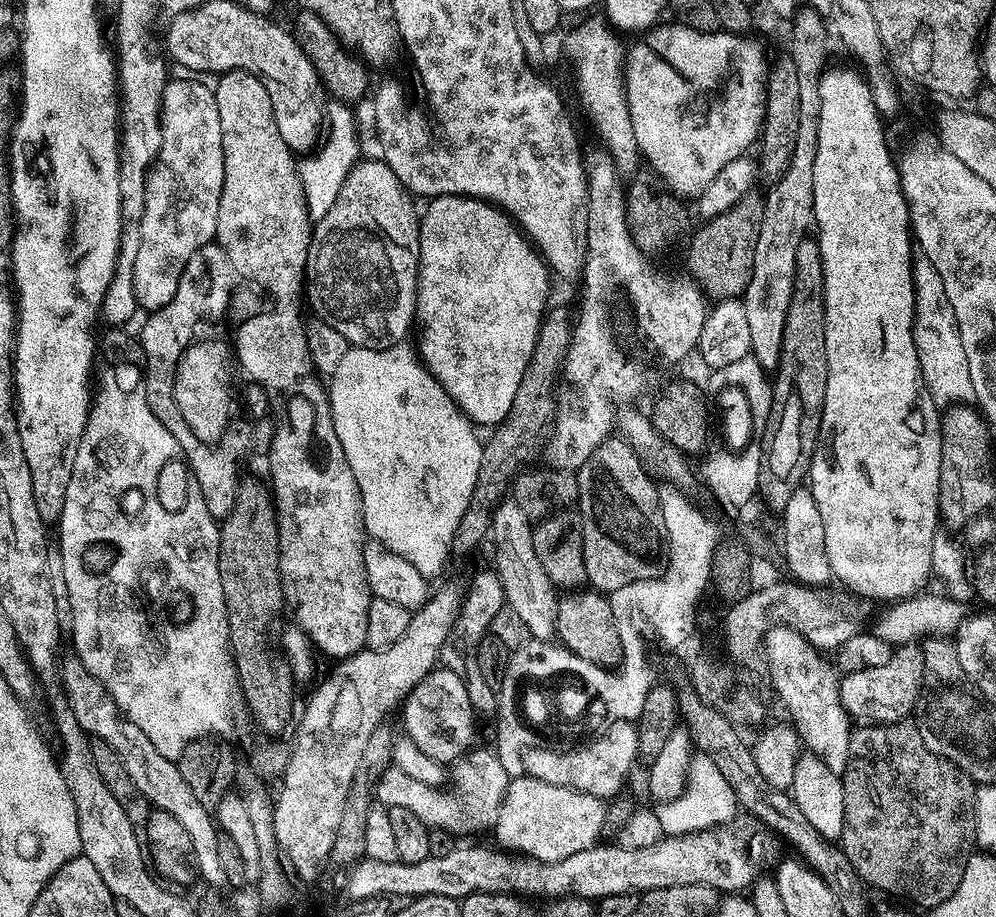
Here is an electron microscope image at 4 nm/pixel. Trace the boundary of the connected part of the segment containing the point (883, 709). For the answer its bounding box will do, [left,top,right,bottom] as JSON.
[839,643,924,726]

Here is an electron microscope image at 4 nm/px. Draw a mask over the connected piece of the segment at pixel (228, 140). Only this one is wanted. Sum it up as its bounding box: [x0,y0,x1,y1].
[214,69,310,301]

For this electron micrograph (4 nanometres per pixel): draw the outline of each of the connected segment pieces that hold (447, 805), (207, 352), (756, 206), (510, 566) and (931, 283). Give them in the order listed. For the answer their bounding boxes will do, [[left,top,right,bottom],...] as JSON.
[[374,747,509,834],[172,340,234,454],[688,190,765,301],[490,499,558,641],[912,258,975,410]]

